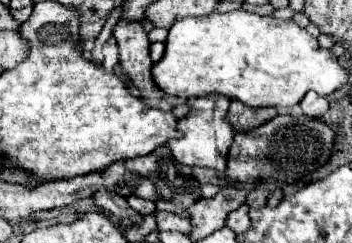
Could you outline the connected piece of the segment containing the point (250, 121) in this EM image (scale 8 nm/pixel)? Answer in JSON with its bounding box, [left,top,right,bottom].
[228,100,278,130]

